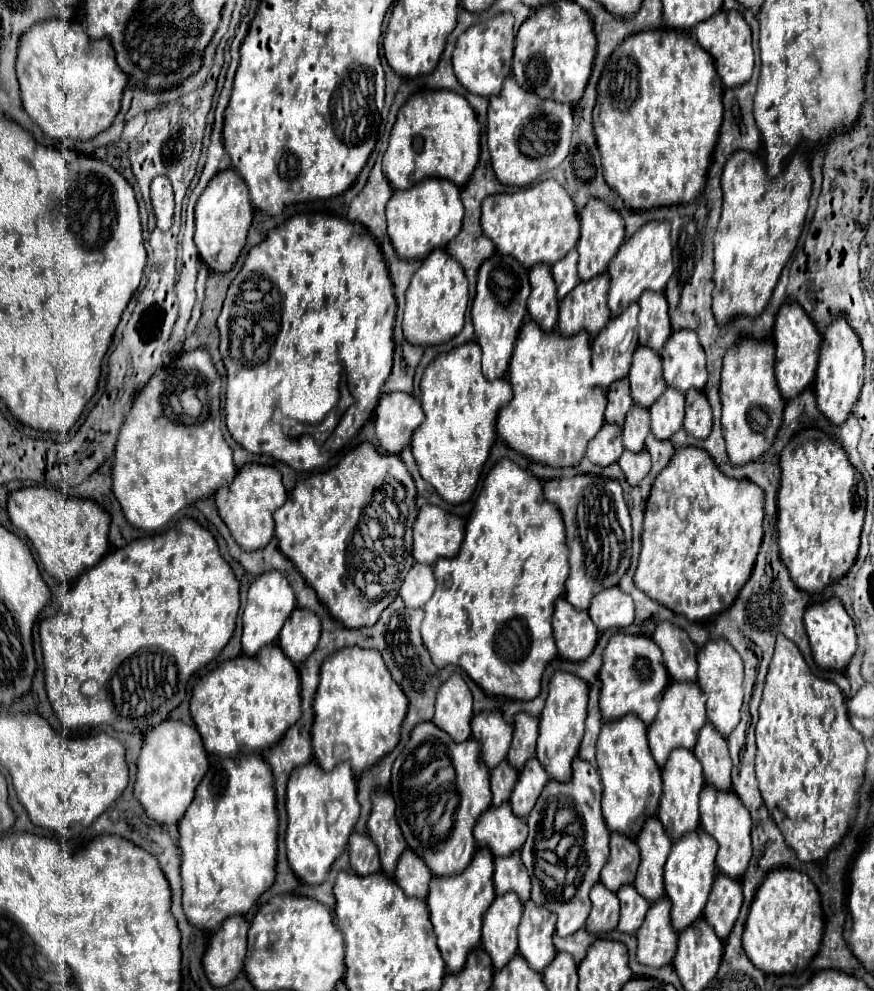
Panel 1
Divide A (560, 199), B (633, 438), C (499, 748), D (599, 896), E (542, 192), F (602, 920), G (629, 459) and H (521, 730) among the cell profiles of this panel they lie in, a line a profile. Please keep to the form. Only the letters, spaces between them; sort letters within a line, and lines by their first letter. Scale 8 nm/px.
A E
B
C
D F
G
H

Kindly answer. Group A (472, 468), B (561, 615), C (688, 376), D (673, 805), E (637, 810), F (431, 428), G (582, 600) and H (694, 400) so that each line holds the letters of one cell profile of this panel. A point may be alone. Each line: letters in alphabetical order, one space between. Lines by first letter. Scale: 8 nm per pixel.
A F
B
C
D
E
G
H

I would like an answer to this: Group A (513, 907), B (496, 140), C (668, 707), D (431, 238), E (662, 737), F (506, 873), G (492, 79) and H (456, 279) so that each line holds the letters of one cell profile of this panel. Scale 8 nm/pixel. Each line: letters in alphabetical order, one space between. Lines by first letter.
A
B
C E
D
F
G
H

